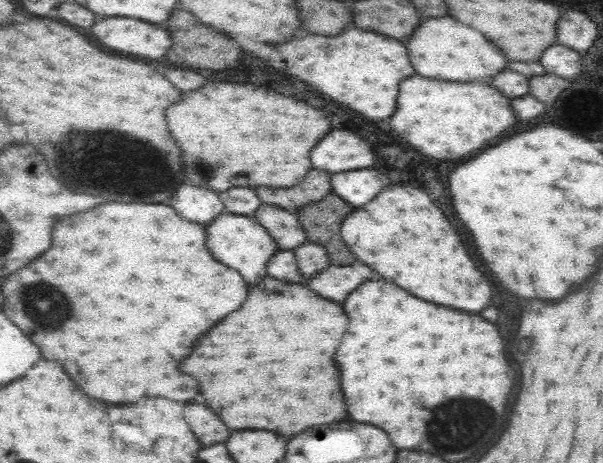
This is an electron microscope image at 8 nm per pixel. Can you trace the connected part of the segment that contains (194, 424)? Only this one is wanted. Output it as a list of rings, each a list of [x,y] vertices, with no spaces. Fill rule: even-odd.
[[[188,404],[184,408],[184,420],[202,446],[212,446],[228,438],[226,426],[202,404]]]

